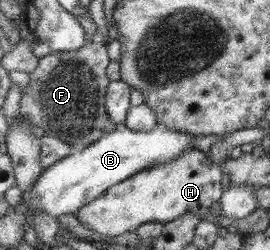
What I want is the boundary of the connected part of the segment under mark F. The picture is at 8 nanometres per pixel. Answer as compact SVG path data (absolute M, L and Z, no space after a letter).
M97 39L74 51L50 52L37 59L29 81L21 91L18 113L31 125L40 127L43 135L68 143L70 149L81 149L114 131L116 125L105 112L105 89L108 78L104 69L109 59L106 45Z

